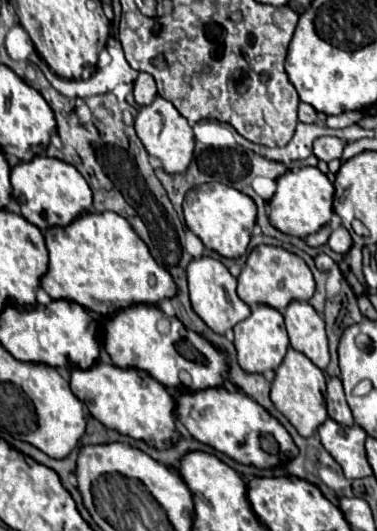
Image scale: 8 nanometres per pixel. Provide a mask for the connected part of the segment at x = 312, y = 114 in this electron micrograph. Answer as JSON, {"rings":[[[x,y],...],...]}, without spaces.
{"rings":[[[301,103],[299,105],[299,121],[301,123],[315,123],[317,121],[317,111],[311,105]]]}

